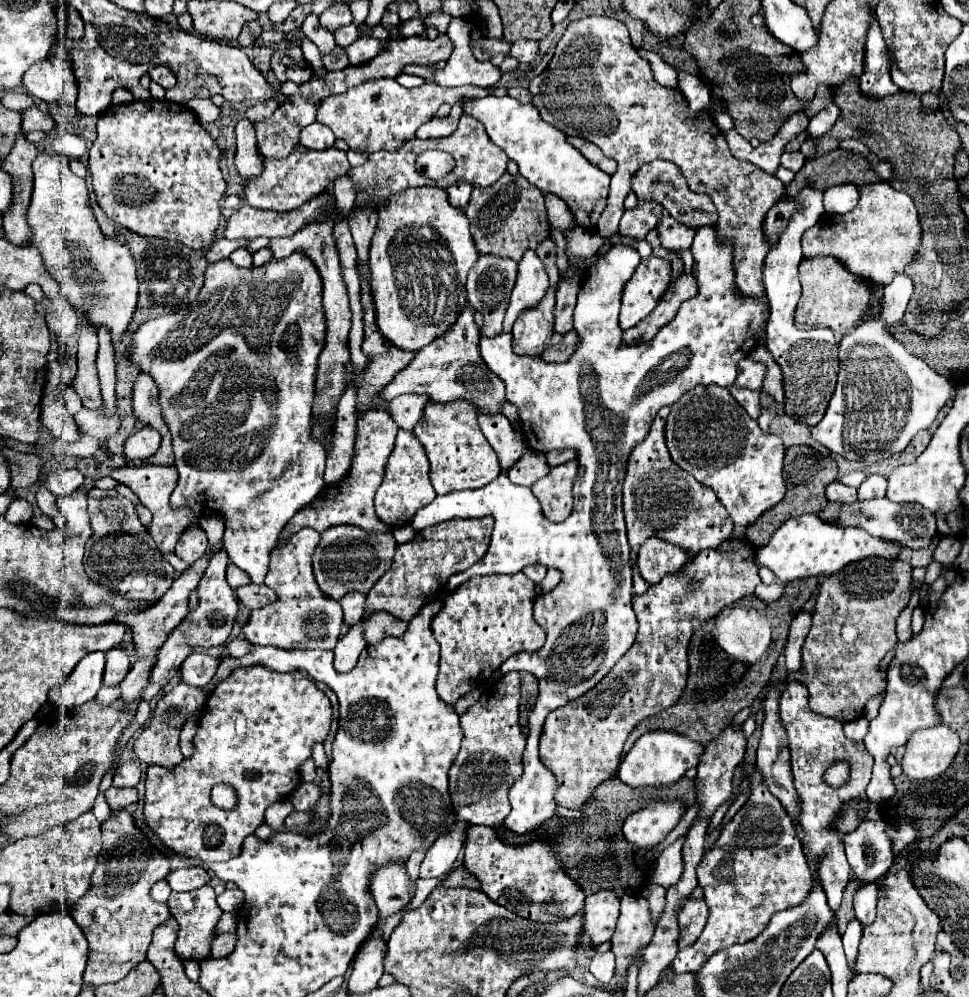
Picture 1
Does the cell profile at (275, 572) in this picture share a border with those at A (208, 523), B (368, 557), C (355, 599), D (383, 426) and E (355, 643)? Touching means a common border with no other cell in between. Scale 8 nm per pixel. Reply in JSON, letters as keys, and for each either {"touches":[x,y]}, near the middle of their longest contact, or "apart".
{"A":"apart","B":{"touches":[314,576]},"C":{"touches":[342,610]},"D":{"touches":[296,532]},"E":{"touches":[335,644]}}

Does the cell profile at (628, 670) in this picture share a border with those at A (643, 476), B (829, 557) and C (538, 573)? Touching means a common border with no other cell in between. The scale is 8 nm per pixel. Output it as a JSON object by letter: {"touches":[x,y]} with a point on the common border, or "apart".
{"A":{"touches":[711,547]},"B":{"touches":[754,558]},"C":"apart"}

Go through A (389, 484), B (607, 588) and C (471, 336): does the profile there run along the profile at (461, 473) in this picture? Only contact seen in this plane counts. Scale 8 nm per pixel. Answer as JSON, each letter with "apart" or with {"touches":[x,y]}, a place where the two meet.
{"A":{"touches":[428,461]},"B":{"touches":[471,489]},"C":{"touches":[454,400]}}

